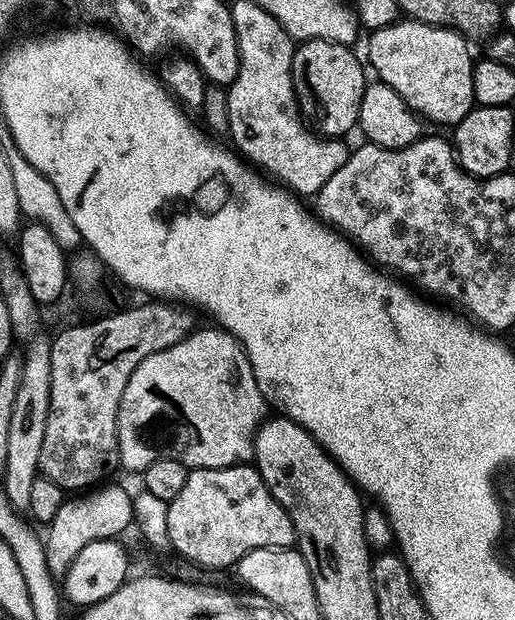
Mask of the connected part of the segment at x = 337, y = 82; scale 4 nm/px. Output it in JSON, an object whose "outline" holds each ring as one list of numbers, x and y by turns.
{"outline":[[304,39,295,46,292,57,294,94,300,100,303,116,323,137,346,137,350,130,358,127,360,103,368,77,364,63,362,68,361,61,354,56,354,49,353,46,327,39]]}

